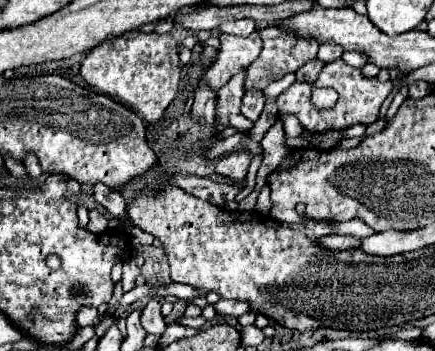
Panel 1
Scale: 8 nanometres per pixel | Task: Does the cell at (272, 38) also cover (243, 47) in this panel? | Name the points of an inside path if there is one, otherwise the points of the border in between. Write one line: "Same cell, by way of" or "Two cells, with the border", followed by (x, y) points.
Two cells, with the border (248, 69), (248, 67), (254, 62), (254, 59), (256, 59), (256, 57), (259, 57), (259, 54), (262, 50), (262, 40), (259, 31), (257, 30)

